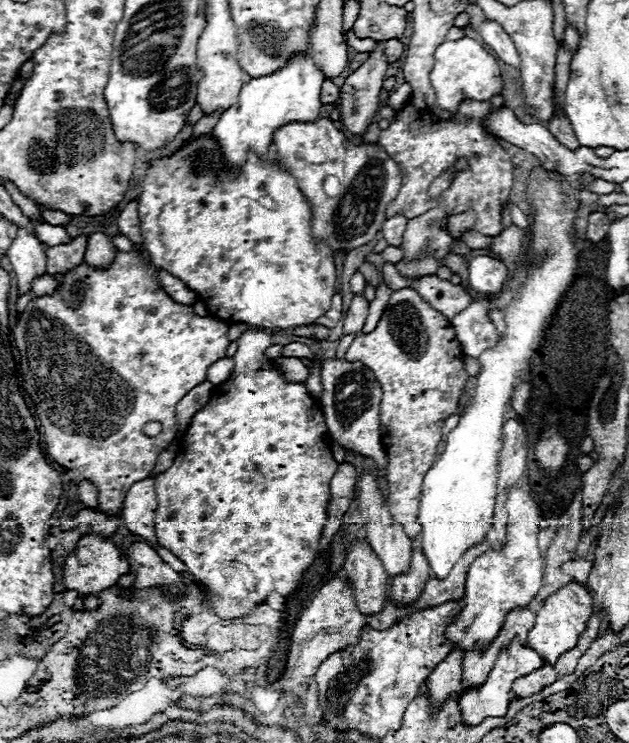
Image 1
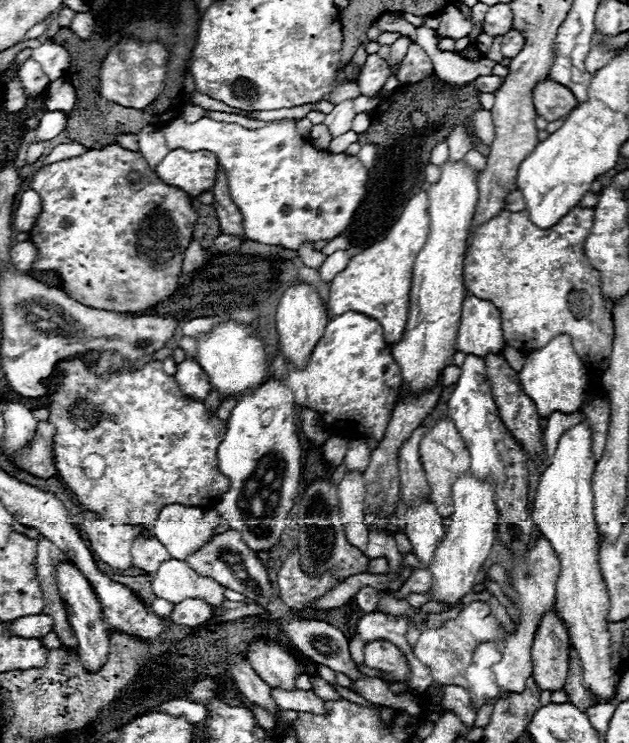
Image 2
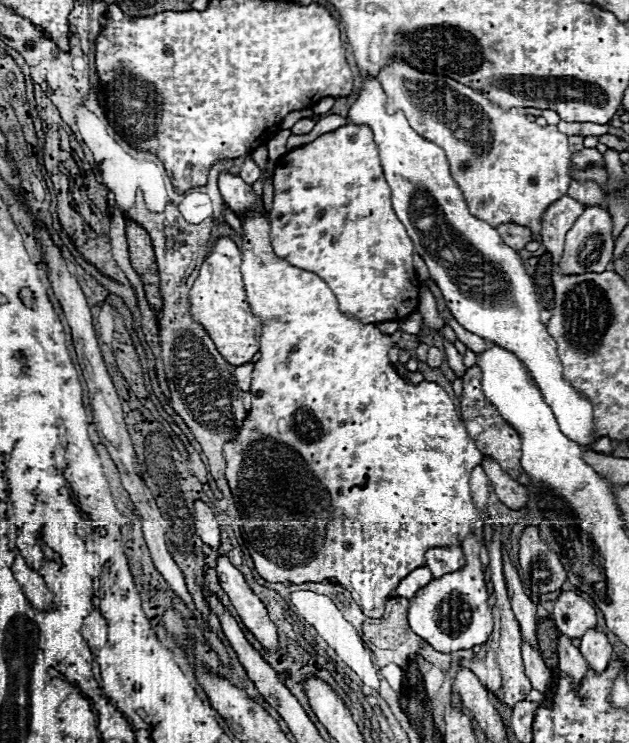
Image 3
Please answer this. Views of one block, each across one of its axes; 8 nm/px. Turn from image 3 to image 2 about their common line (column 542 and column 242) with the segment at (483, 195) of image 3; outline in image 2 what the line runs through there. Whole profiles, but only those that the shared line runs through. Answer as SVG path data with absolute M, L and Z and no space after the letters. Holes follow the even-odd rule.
M176 118L164 126L162 134L170 150L210 150L216 154L228 178L230 198L244 216L246 236L262 244L278 244L290 250L298 250L300 244L306 240L334 240L346 230L366 194L368 170L360 164L360 160L350 154L332 154L328 150L316 150L308 144L308 140L296 134L294 122L270 124L266 128L248 130L234 122L216 122L210 118L202 118L194 124L188 124L182 118Z

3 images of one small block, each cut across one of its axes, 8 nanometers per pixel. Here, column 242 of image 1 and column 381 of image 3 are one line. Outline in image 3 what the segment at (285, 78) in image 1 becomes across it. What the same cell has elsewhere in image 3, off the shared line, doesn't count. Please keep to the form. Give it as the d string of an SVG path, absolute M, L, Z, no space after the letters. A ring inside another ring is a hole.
M364 76L360 96L352 104L348 118L354 124L370 126L374 132L384 176L392 188L394 212L414 240L416 252L430 268L430 276L442 290L452 316L472 334L514 352L532 372L560 430L578 444L592 444L596 440L592 404L562 378L556 342L540 322L538 296L522 258L502 242L496 228L468 212L462 190L450 176L442 148L412 130L404 114L388 114L386 102L388 98L380 82Z

